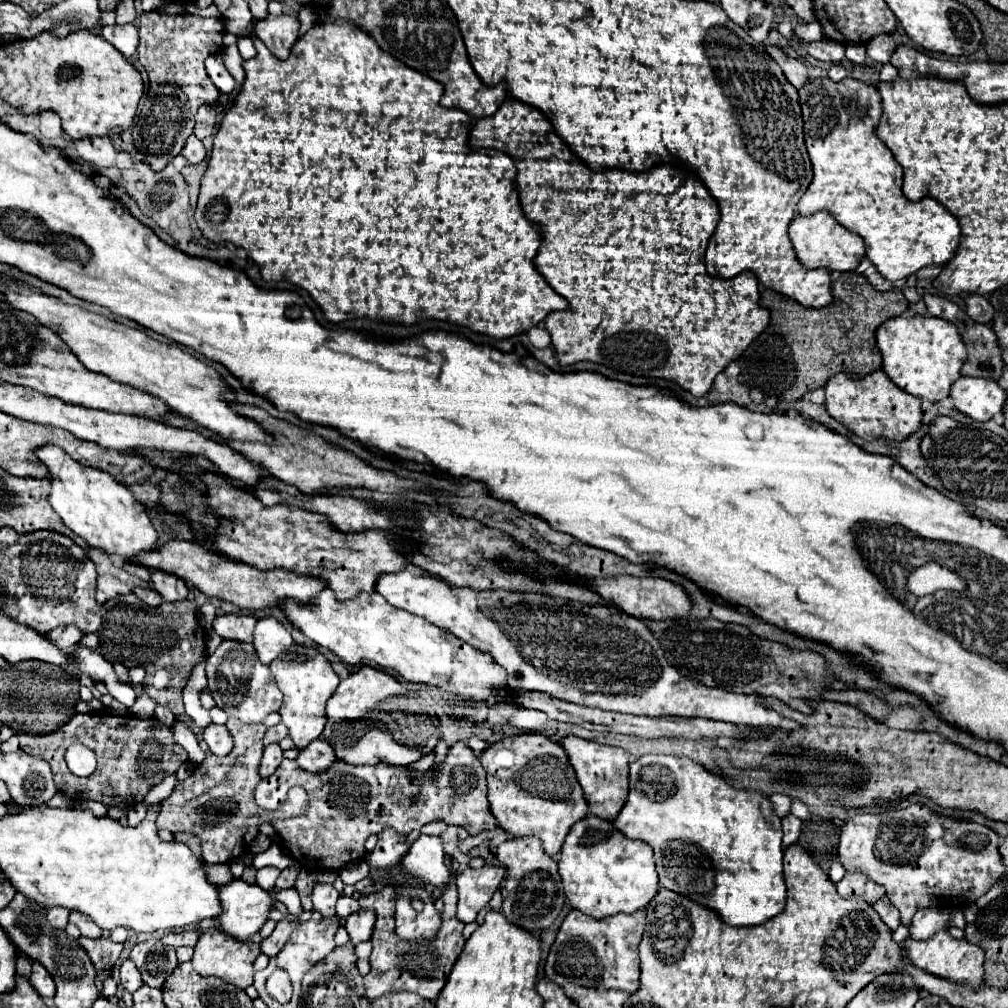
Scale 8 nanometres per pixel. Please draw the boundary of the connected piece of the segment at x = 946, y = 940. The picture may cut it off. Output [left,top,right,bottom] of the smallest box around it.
[902,931,984,987]

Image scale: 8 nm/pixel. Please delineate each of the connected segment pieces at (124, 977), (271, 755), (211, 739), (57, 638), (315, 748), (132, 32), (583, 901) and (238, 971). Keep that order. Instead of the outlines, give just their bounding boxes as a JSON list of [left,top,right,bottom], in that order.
[[120,959,142,993],[260,745,282,777],[202,723,232,757],[44,625,82,649],[296,739,336,773],[102,23,138,59],[558,815,658,919],[192,927,260,989]]

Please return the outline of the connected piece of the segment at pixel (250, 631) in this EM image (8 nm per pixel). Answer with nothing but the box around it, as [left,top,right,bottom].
[214,615,256,643]

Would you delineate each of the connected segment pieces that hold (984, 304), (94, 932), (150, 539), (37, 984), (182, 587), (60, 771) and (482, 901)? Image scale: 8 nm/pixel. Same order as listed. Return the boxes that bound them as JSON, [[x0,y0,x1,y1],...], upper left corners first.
[[966,293,994,323],[68,911,102,939],[36,445,158,559],[30,963,56,997],[152,571,188,601],[20,713,188,807],[456,865,504,923]]

